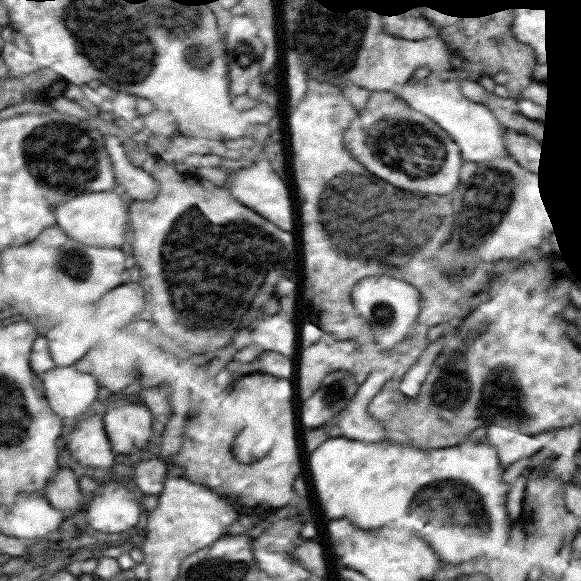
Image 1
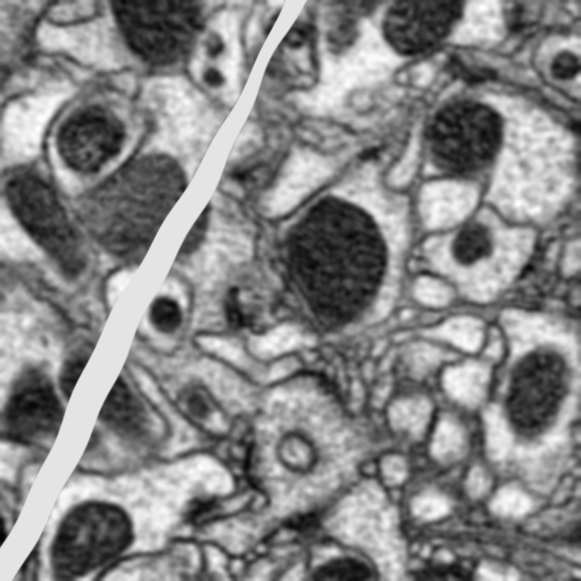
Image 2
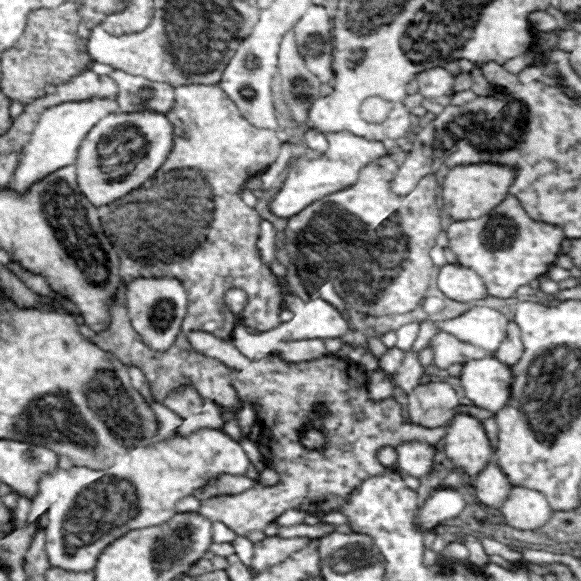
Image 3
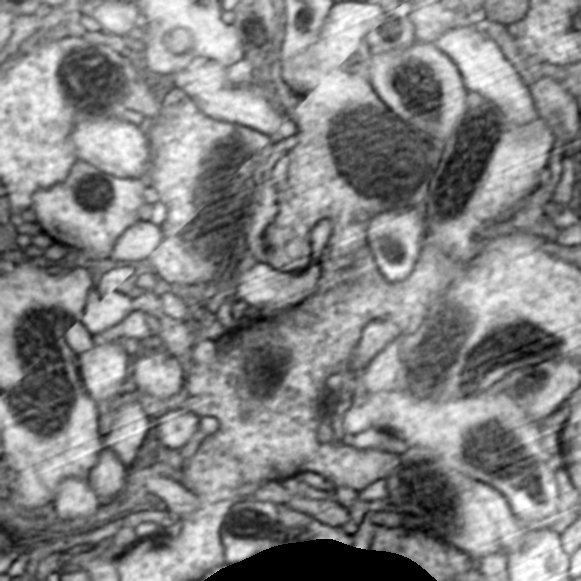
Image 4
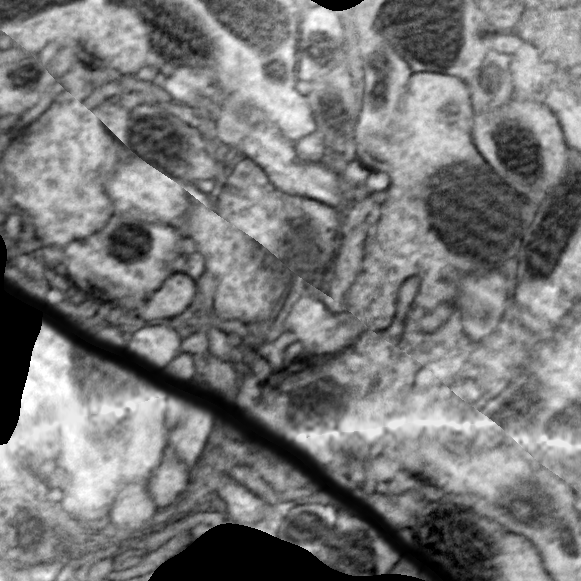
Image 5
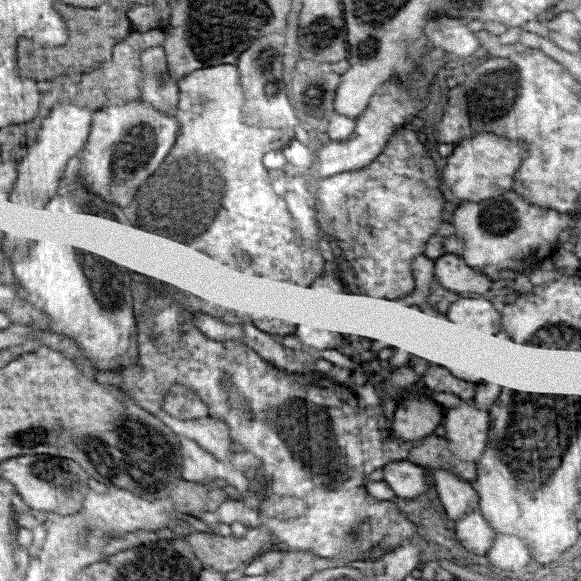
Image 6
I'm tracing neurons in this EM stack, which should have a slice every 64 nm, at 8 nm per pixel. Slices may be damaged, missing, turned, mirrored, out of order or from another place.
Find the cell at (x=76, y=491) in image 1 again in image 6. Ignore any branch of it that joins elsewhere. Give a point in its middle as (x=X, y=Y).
(x=474, y=534)

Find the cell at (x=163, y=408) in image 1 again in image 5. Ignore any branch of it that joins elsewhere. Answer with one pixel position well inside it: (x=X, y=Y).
(x=220, y=374)

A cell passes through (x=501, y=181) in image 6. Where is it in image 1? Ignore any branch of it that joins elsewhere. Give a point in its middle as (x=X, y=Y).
(x=97, y=221)

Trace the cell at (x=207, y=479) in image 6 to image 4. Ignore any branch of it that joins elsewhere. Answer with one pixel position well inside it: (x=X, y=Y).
(x=384, y=373)

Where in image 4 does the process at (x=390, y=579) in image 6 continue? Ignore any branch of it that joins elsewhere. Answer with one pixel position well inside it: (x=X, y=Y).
(x=182, y=500)

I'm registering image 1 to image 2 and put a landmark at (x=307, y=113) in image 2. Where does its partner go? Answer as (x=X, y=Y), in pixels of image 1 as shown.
(x=245, y=134)

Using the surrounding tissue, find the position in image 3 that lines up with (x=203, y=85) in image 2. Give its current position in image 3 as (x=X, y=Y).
(x=235, y=96)

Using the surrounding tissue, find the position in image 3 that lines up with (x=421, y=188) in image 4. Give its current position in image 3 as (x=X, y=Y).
(x=127, y=260)

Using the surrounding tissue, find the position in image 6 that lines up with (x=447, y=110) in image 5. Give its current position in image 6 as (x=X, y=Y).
(x=203, y=101)

